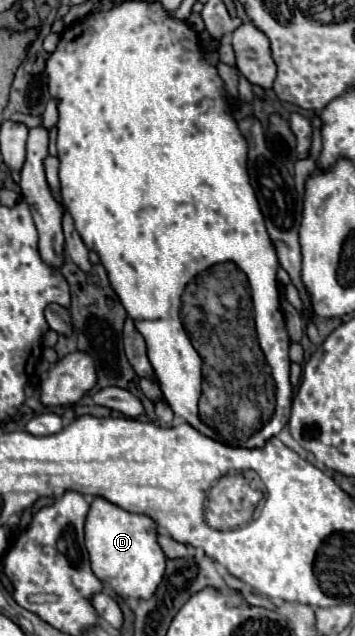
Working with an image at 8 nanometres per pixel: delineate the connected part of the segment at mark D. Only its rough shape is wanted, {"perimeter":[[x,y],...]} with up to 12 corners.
{"perimeter":[[94,497],[86,549],[94,575],[148,599],[166,557],[152,517]]}

